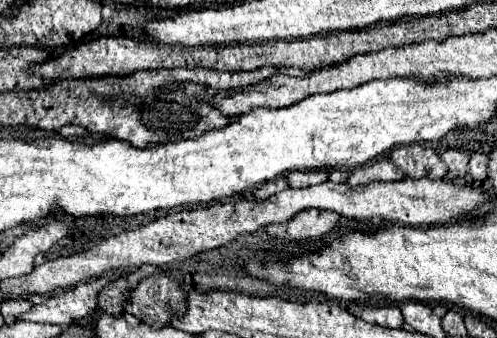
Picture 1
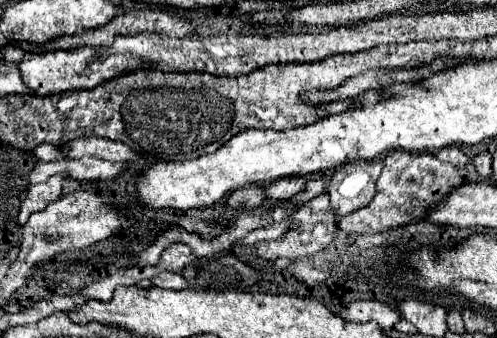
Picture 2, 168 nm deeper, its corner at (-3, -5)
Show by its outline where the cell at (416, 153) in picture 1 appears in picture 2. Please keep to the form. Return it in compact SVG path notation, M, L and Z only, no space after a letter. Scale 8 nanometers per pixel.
M392 150L384 158L384 170L378 178L378 194L374 196L374 202L370 206L364 206L348 216L340 218L340 230L348 234L378 234L388 230L390 226L402 226L414 222L410 198L416 200L416 204L434 206L438 198L442 198L444 190L450 190L450 186L458 186L458 182L464 182L462 172L456 166L440 162L432 152L424 154L406 154L406 150Z

